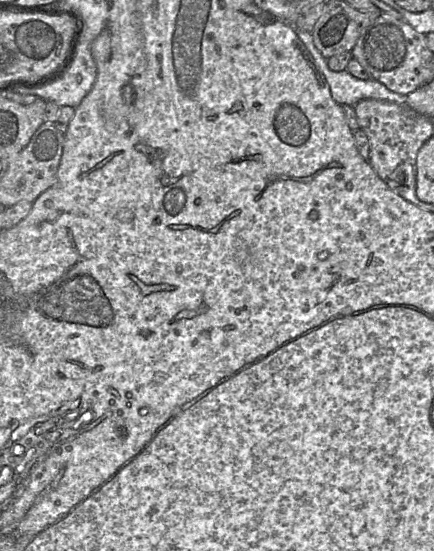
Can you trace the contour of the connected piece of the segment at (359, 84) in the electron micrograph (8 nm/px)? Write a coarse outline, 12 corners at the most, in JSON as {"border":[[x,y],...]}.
{"border":[[319,50],[312,57],[324,75],[333,100],[356,105],[363,99],[406,104],[407,95],[375,79],[360,80],[336,72]]}

